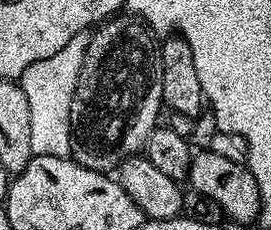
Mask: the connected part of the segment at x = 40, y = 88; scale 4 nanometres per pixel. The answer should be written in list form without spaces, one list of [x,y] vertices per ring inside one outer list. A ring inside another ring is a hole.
[[[83,34],[73,36],[73,40],[69,44],[65,44],[65,48],[61,48],[61,52],[49,56],[49,60],[41,60],[38,66],[26,73],[23,91],[25,100],[29,100],[29,144],[32,155],[72,157],[73,111],[79,92],[79,83],[83,76],[83,60],[87,56],[88,43],[88,39]]]

